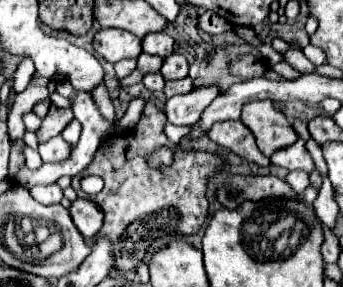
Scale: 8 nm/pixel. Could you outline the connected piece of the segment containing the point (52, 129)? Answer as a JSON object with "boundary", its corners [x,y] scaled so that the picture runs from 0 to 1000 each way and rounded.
{"boundary":[[[149,362],[137,404],[120,425],[120,446],[108,453],[108,488],[131,495],[166,467],[178,467],[190,453],[190,439],[213,418],[213,390],[190,383],[190,376],[166,376]]]}

